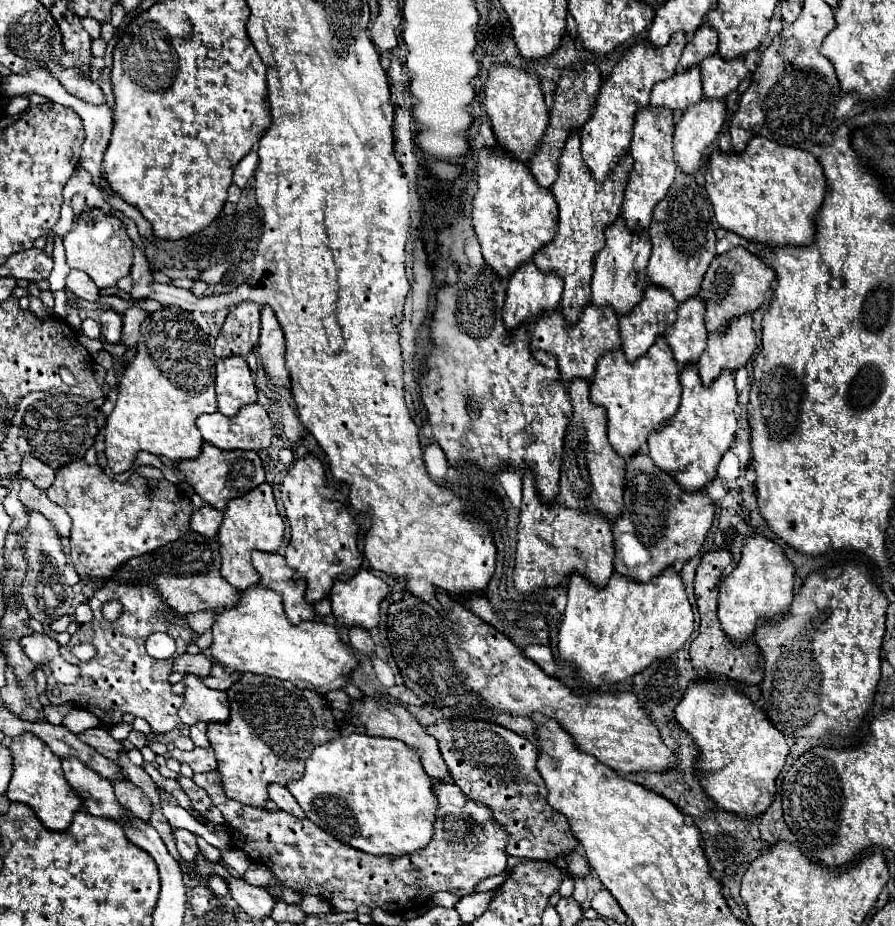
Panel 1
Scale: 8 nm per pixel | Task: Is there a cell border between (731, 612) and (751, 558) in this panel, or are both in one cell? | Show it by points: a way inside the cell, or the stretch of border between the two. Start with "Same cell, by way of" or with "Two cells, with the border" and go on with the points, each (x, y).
Same cell, by way of (731, 604), (752, 584)

